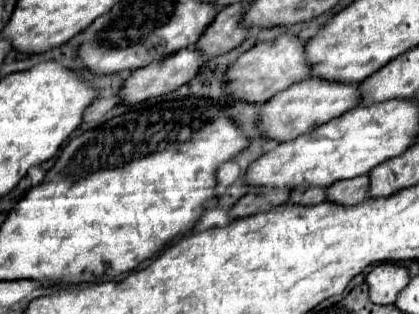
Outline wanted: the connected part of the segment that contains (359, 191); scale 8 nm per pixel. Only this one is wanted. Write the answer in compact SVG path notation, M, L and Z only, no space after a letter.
M360 175L354 179L342 179L328 187L328 199L340 205L358 205L368 197L370 177Z

